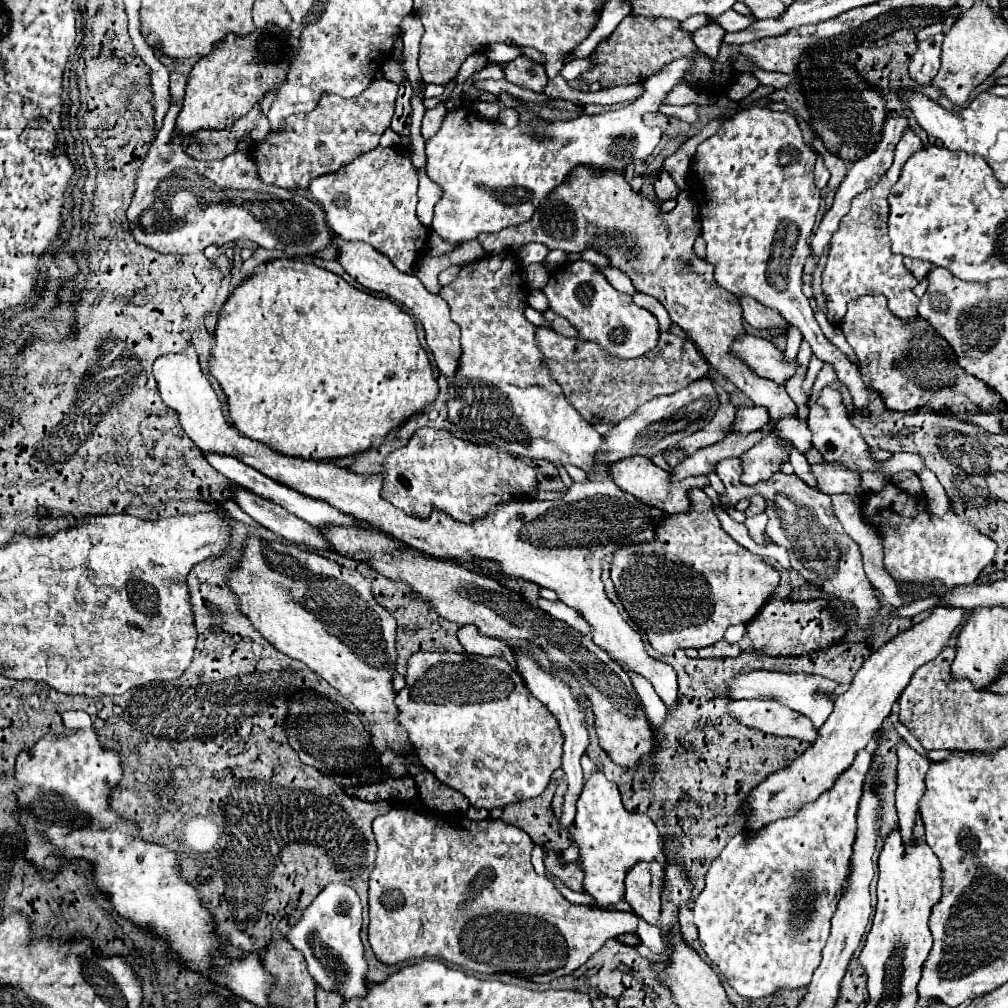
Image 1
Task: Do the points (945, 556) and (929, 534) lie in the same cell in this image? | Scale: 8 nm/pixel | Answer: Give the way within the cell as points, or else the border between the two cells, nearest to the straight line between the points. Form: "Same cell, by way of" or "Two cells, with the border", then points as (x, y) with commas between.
Same cell, by way of (947, 553)

